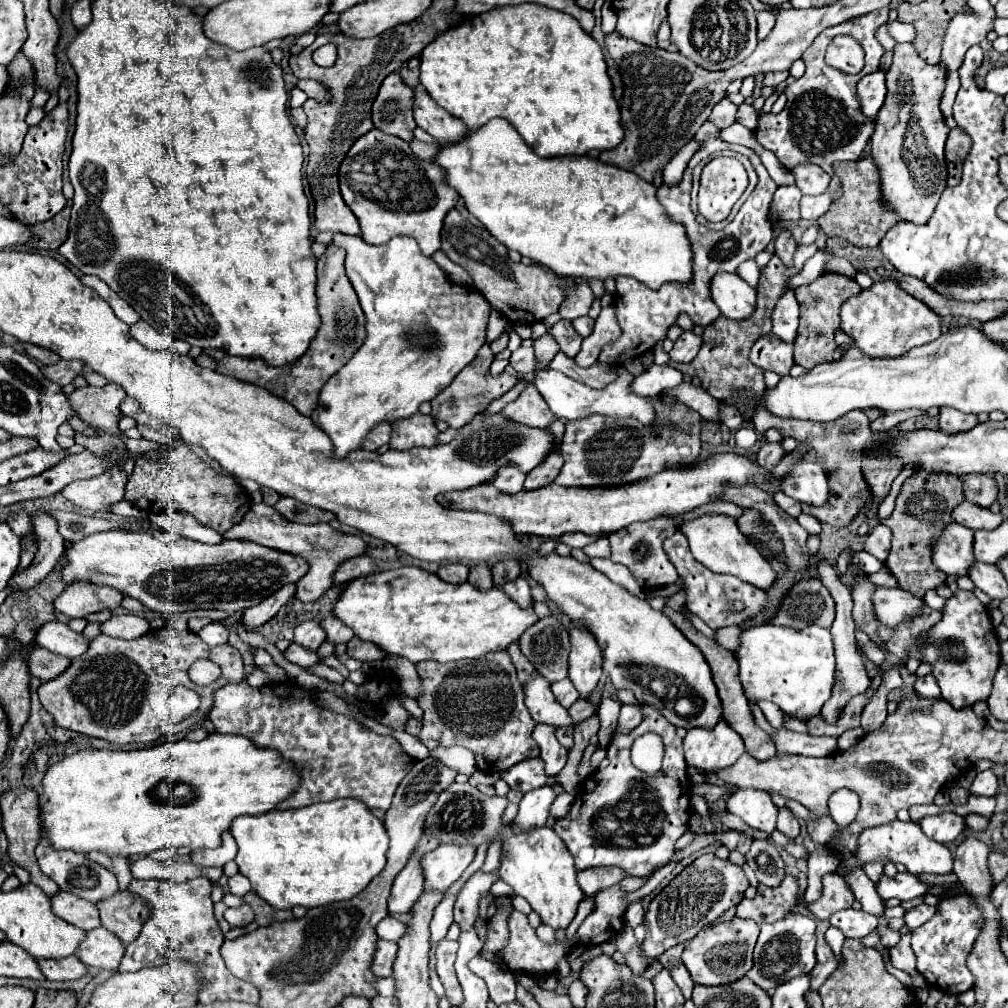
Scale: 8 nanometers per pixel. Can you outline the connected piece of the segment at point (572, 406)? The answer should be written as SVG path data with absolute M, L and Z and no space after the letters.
M617 367L617 379L613 383L609 383L605 389L591 389L585 383L579 383L555 369L539 369L535 371L535 387L539 389L539 393L543 395L543 399L547 401L549 409L561 419L561 421L577 421L577 419L585 419L587 415L607 415L607 417L615 417L615 419L627 419L633 417L637 419L643 427L655 427L655 425L663 425L663 421L657 421L655 409L651 405L651 401L647 397L641 397L637 393L631 391L631 383L633 383L633 375L625 369L625 367Z

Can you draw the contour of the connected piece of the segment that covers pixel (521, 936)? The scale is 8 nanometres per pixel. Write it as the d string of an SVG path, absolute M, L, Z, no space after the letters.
M513 911L509 917L509 945L505 947L503 963L515 973L549 975L557 969L563 957L565 943L543 943L537 939L535 929L527 923L527 915Z

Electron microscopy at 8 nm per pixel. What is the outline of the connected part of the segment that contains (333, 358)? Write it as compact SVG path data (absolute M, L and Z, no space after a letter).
M333 243L327 245L325 253L317 259L317 309L321 315L321 327L311 341L311 347L307 349L307 355L299 359L299 363L291 363L291 367L267 367L267 363L259 363L257 357L233 357L225 351L211 349L209 355L217 361L217 371L229 377L235 377L239 381L253 383L257 387L267 389L269 393L289 401L301 415L311 415L313 409L319 403L319 391L329 379L329 375L337 373L351 357L353 353L363 345L365 341L365 315L361 311L359 299L355 295L355 289L351 287L351 281L345 273L345 255L341 247L335 247Z

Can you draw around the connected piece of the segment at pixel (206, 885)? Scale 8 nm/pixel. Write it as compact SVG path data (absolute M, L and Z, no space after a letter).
M205 877L191 879L187 883L175 883L171 879L133 879L129 891L139 895L151 909L151 917L143 925L141 935L135 943L127 945L125 957L119 965L119 971L139 971L143 967L159 967L171 963L171 959L185 959L197 965L201 983L197 999L201 1005L213 1001L243 1001L243 1003L257 1003L259 991L241 979L235 979L223 963L221 945L225 941L219 923L213 915L213 901L211 901L211 881Z

